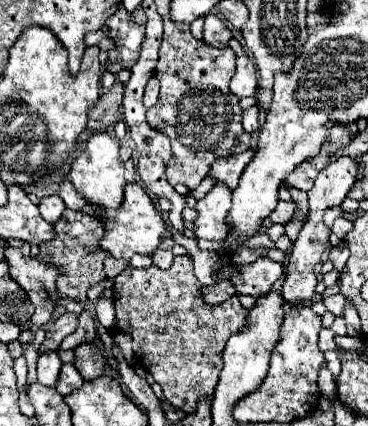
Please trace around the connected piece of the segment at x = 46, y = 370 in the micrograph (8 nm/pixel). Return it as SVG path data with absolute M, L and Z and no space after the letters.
M44 353L38 359L38 379L36 381L40 385L54 387L60 377L60 367L62 367L62 361L60 361L58 353Z

